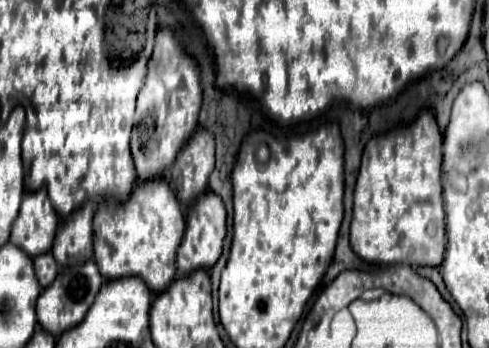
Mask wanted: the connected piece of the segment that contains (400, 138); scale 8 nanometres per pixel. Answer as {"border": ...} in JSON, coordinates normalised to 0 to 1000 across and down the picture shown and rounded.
{"border":[[[867,316],[834,368],[753,408],[724,546],[716,707],[744,753],[834,759],[847,776],[900,764],[912,718],[908,575],[900,529],[904,385],[883,322]]]}

